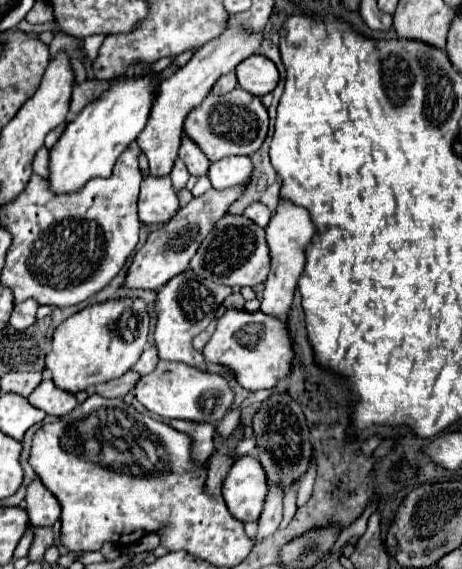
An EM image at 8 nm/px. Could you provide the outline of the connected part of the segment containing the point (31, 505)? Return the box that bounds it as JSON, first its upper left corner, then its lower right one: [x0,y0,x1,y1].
[26,478,60,528]

